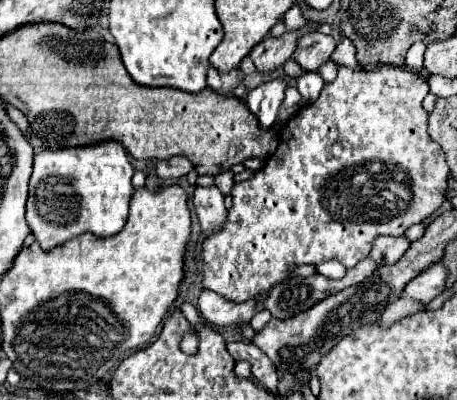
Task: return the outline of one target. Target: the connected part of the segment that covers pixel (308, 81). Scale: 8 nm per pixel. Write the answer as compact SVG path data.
M305 72L303 76L297 78L297 90L301 94L301 106L305 104L311 104L315 102L315 98L319 98L321 94L321 86L323 86L323 80L317 72Z

